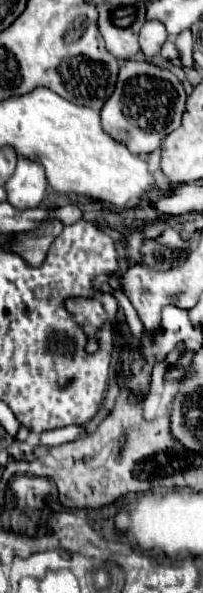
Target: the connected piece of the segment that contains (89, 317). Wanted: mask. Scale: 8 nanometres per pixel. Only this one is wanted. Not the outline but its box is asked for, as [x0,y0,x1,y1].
[67,297,107,351]

